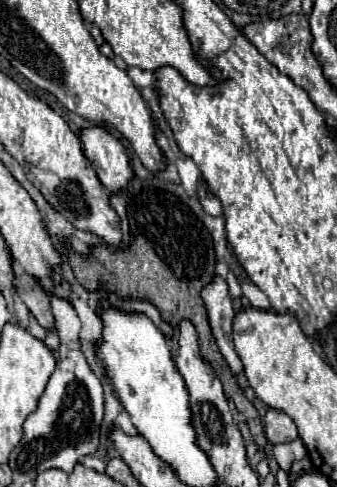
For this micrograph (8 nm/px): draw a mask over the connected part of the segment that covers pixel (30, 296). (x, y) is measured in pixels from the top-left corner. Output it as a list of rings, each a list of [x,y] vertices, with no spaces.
[[[18,274],[16,280],[16,290],[20,294],[20,298],[24,300],[24,304],[28,306],[28,310],[36,316],[38,324],[44,330],[56,330],[54,326],[54,316],[50,314],[50,298],[48,294],[40,288],[40,284],[36,282],[36,278],[28,276],[28,274]]]

